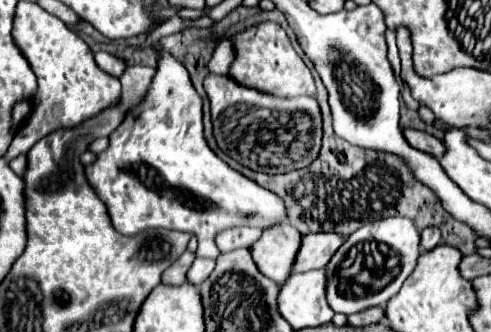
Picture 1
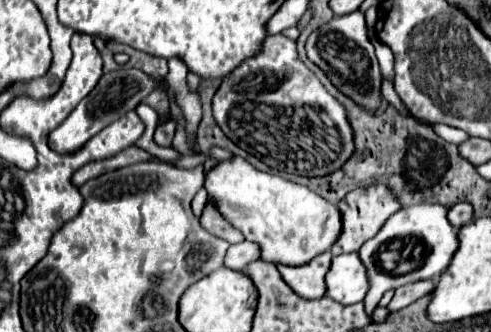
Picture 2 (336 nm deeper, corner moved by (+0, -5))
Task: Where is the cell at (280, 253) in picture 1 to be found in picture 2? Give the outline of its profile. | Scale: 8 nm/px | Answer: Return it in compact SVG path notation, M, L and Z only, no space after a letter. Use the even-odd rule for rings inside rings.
M323 252L303 266L277 266L277 270L295 294L307 300L315 300L323 298L325 294L323 278L329 266L331 266L331 254Z

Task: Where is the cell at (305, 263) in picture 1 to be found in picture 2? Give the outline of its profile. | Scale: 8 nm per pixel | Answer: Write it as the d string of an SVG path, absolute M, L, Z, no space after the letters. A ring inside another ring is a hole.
M369 186L369 188L359 188L349 192L341 202L339 202L339 212L343 218L343 230L339 234L339 240L335 246L331 246L331 254L343 254L343 252L357 252L361 244L365 244L369 238L373 238L379 228L385 224L385 220L399 210L399 202L395 196L385 188L385 186Z

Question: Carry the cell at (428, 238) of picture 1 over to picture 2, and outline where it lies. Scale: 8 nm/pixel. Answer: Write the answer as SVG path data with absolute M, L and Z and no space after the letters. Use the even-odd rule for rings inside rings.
M461 202L461 204L449 208L449 222L451 222L451 226L455 226L455 228L465 226L471 218L473 218L473 208L471 208L471 204L467 204L467 202Z

